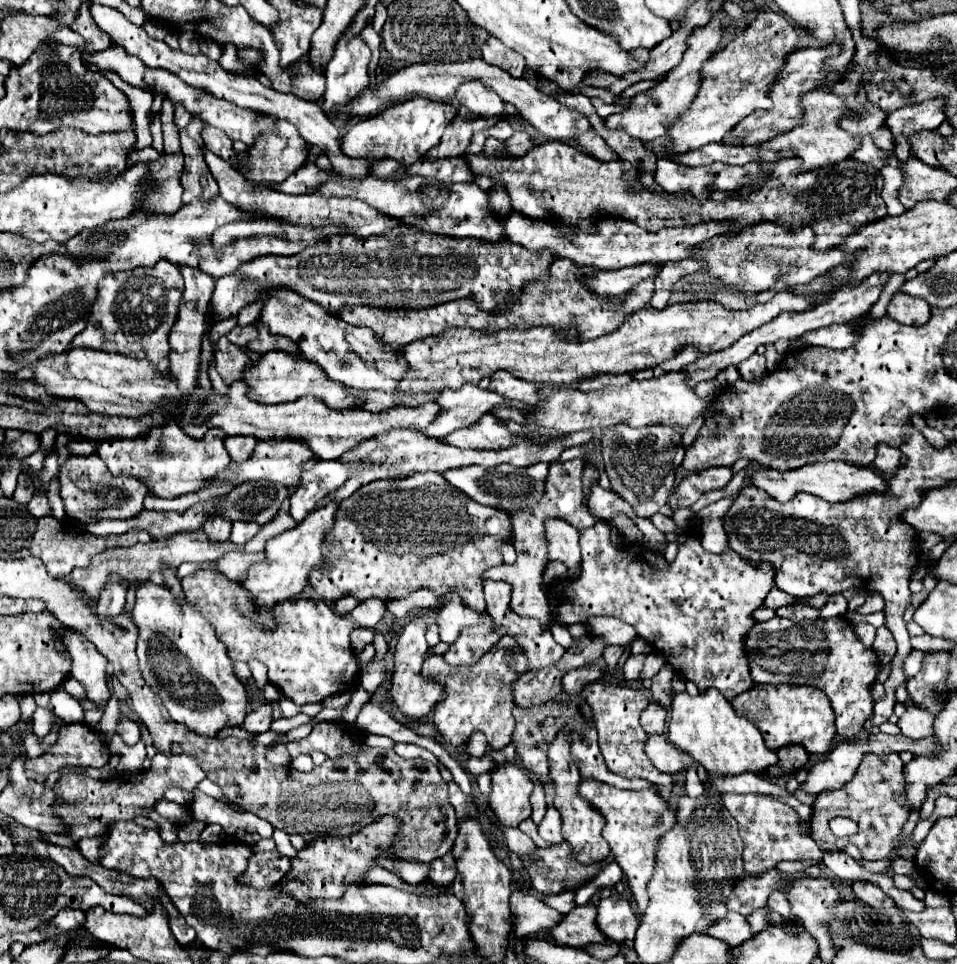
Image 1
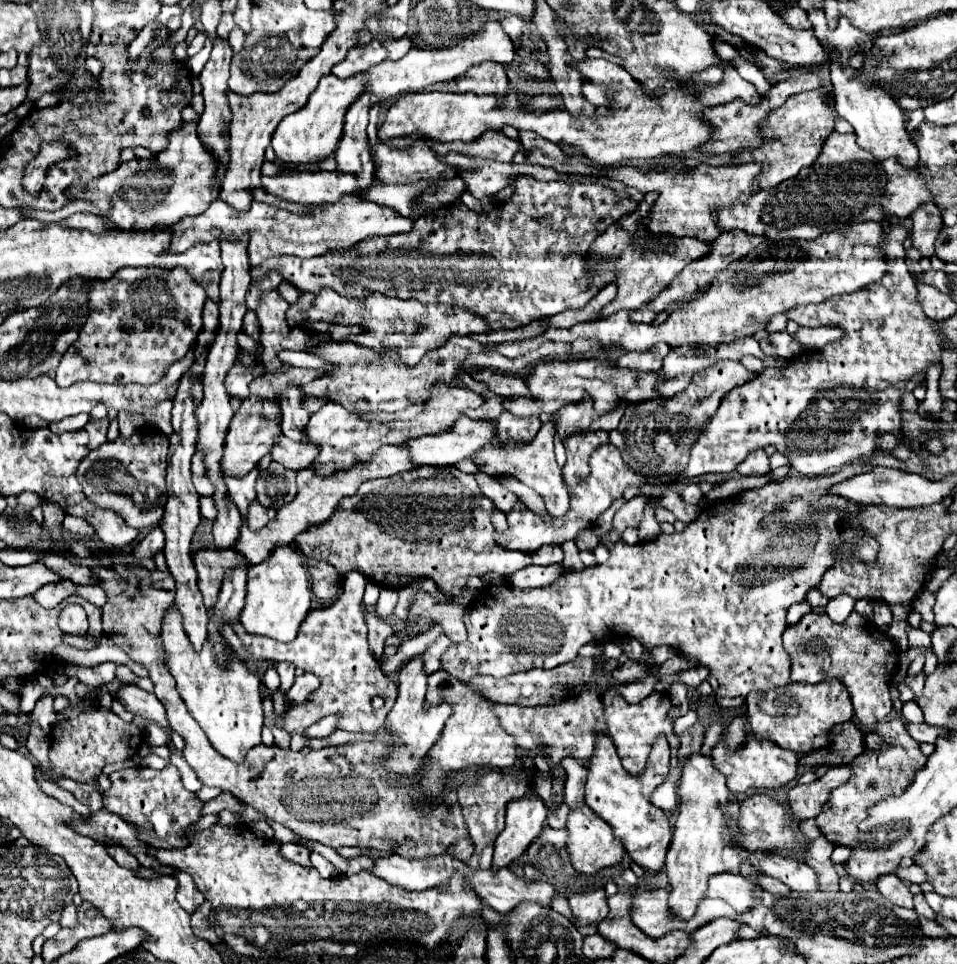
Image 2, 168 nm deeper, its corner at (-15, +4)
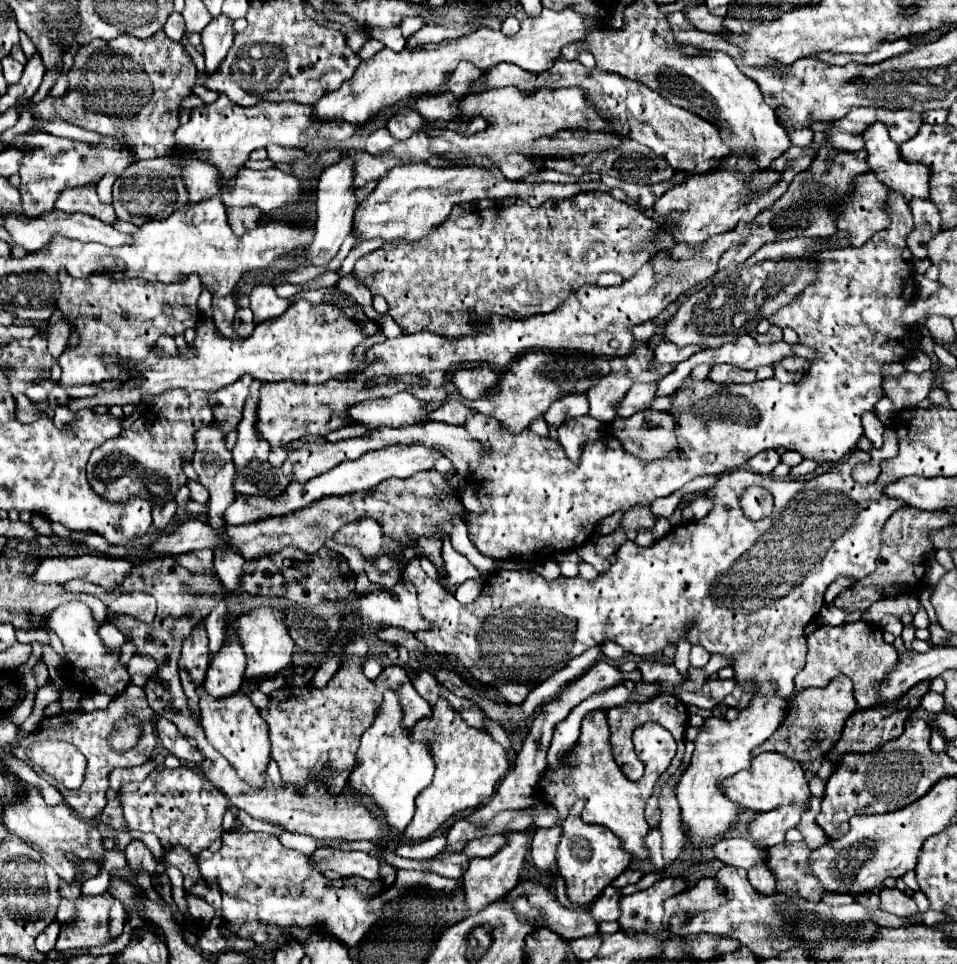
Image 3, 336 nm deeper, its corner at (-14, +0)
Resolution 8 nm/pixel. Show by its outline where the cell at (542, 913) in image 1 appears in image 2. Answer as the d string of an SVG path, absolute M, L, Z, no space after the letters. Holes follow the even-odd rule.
M603 889L585 891L585 893L571 893L569 905L573 911L571 923L575 927L587 927L599 923L603 915L607 915L607 897Z

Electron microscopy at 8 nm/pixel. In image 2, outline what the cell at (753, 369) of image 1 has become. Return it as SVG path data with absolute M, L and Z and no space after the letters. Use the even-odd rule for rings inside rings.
M781 331L781 333L771 333L767 341L761 341L761 351L769 357L791 359L799 355L799 351L803 351L803 345L795 341L791 335L787 335L787 331Z

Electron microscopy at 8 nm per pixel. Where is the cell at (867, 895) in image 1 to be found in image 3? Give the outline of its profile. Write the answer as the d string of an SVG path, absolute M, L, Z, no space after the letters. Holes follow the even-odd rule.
M882 889L880 891L880 909L894 913L898 917L910 917L910 915L918 913L916 901L900 889Z

